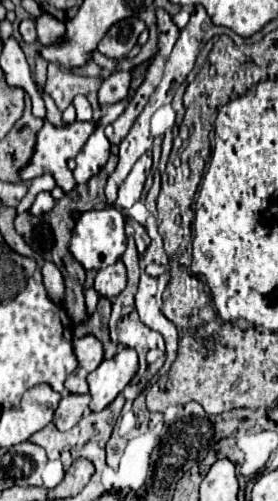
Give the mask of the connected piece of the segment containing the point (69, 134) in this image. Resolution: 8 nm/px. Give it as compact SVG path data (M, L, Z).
M96 119L86 121L86 123L74 121L74 123L64 125L64 127L60 127L60 129L54 127L54 125L50 125L50 123L44 123L44 127L42 127L40 133L38 133L36 151L34 151L30 163L20 171L20 179L22 179L24 183L28 183L28 181L32 181L32 179L38 177L38 175L52 173L52 175L56 177L56 183L58 183L66 193L72 191L72 189L76 187L76 181L74 181L74 177L72 177L72 171L66 167L66 161L78 155L78 151L84 147L86 139L88 139L90 133L94 131L94 125L96 125Z

